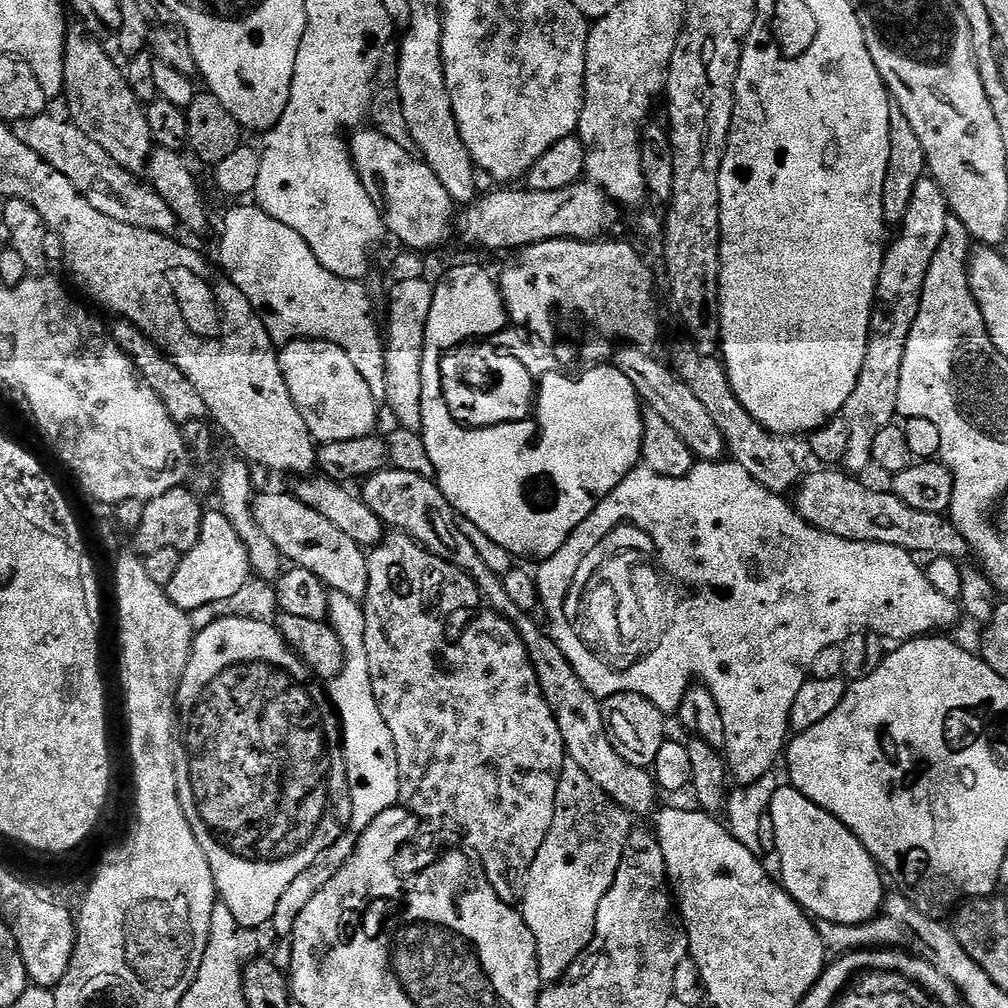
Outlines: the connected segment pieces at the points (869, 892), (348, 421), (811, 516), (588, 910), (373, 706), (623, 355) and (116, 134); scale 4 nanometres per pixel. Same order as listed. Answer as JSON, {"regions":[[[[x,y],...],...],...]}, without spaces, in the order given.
{"regions":[[[[785,786],[778,790],[778,794],[774,794],[774,802],[770,802],[768,807],[768,815],[774,820],[774,830],[777,834],[779,883],[805,912],[825,924],[857,924],[881,915],[886,895],[882,869],[845,824],[838,822],[838,818],[822,810],[822,806],[810,802],[810,798],[806,798],[797,788],[791,786]]],[[[291,340],[279,353],[290,398],[294,398],[294,406],[298,406],[298,414],[302,414],[313,440],[320,444],[350,442],[350,438],[371,436],[377,431],[378,402],[346,350],[325,340]]],[[[822,468],[810,476],[805,475],[797,487],[794,499],[796,512],[812,528],[826,534],[834,534],[843,540],[858,542],[882,542],[886,546],[898,546],[913,554],[929,552],[929,557],[945,556],[964,562],[970,556],[966,538],[958,534],[947,515],[926,513],[908,507],[892,492],[876,494],[864,488],[861,482],[838,468]]],[[[565,759],[562,774],[558,778],[554,822],[550,822],[550,834],[546,834],[546,842],[542,842],[538,858],[534,858],[534,866],[530,866],[530,878],[522,901],[522,915],[526,926],[530,926],[530,934],[534,934],[538,950],[538,970],[545,985],[551,986],[557,980],[562,980],[572,963],[580,959],[590,946],[596,929],[598,906],[602,906],[602,898],[606,898],[618,874],[626,842],[634,831],[632,823],[633,817],[619,808],[594,783],[590,774],[586,774],[582,766],[578,766],[578,762]]],[[[329,591],[327,623],[338,634],[338,642],[342,642],[344,651],[344,668],[330,684],[330,704],[342,729],[344,761],[352,799],[350,828],[353,833],[359,834],[366,831],[370,822],[374,822],[380,814],[386,814],[386,810],[400,804],[398,750],[394,746],[394,734],[390,734],[390,726],[386,726],[382,710],[378,710],[378,702],[374,698],[374,682],[370,682],[363,603],[346,598],[346,594]]],[[[624,346],[621,352],[619,349],[615,353],[614,366],[622,370],[626,378],[630,378],[641,401],[655,410],[682,437],[682,442],[686,442],[693,456],[704,462],[719,461],[726,452],[722,430],[718,430],[718,425],[714,422],[714,418],[710,418],[706,406],[698,402],[694,390],[690,390],[690,386],[686,386],[686,382],[682,382],[682,378],[676,375],[665,361],[663,364],[662,361],[655,360],[644,348],[647,347]]],[[[69,31],[68,41],[64,47],[64,91],[63,99],[68,99],[68,112],[71,123],[76,125],[78,130],[82,130],[82,134],[86,134],[86,138],[90,138],[94,142],[98,142],[98,146],[102,146],[102,150],[106,150],[106,154],[110,154],[110,158],[114,162],[118,162],[118,166],[122,166],[133,174],[140,174],[147,169],[148,160],[154,149],[154,141],[150,134],[150,122],[148,121],[148,113],[142,107],[142,102],[134,94],[134,90],[130,90],[128,85],[128,77],[114,61],[108,57],[108,52],[96,40],[91,40],[84,32]]]]}

